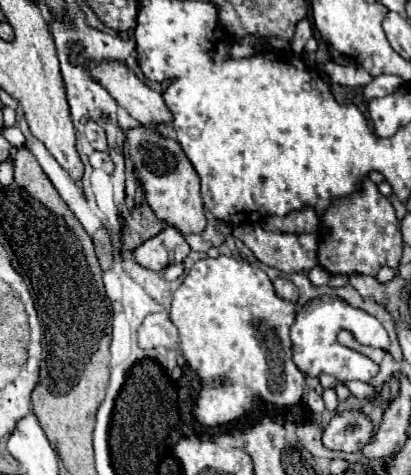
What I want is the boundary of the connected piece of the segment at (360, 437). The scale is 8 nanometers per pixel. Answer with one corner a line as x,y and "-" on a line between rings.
356,409
346,411
342,415
334,415
322,433
322,443
328,449
358,453
372,439
372,435
372,421
368,421
364,413

